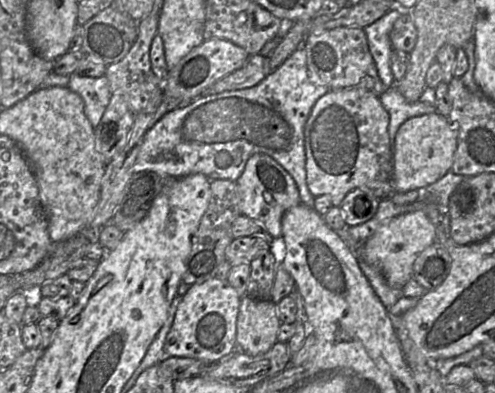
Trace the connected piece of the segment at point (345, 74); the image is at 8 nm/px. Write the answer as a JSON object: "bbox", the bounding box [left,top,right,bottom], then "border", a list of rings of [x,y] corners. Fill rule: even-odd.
{"bbox":[302,27,388,96],"border":[[[338,27],[319,34],[308,33],[302,46],[306,51],[308,69],[331,90],[361,87],[380,96],[388,89],[378,76],[364,29]]]}

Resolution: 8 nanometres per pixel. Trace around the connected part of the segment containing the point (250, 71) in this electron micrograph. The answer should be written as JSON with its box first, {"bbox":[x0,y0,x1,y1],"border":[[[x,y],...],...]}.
{"bbox":[202,53,273,95],"border":[[[260,53],[250,55],[243,67],[215,82],[202,95],[251,88],[273,71],[269,63],[269,56],[263,56]]]}

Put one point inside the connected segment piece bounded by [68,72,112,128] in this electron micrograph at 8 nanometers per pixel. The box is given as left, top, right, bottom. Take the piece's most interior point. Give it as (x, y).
(95, 92)

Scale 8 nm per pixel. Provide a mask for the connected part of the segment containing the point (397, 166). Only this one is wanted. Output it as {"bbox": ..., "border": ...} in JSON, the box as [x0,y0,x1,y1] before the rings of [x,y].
{"bbox":[393,112,457,192],"border":[[[434,112],[406,120],[398,129],[393,146],[394,192],[424,188],[451,170],[457,147],[457,130],[450,120]]]}

